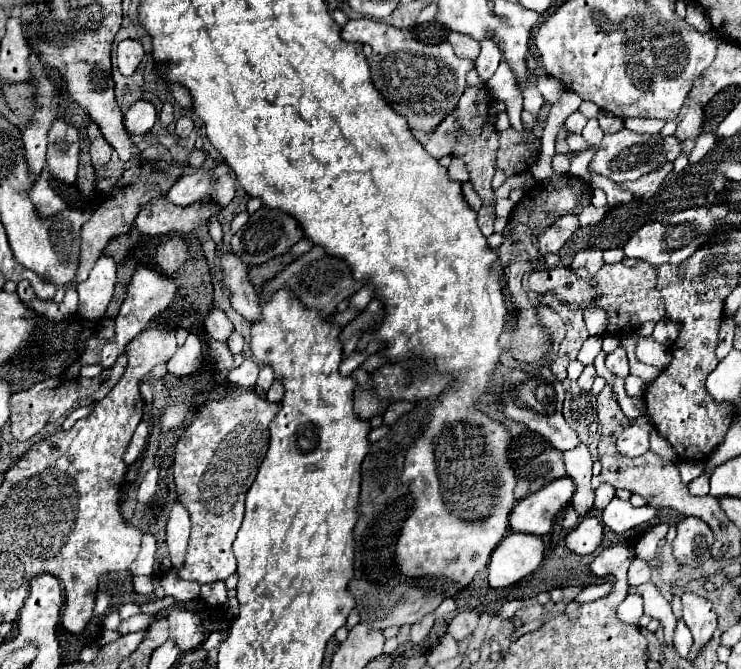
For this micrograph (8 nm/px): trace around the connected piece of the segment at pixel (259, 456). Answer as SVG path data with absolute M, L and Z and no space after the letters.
M240 387L230 391L224 399L210 401L204 407L200 407L192 423L186 427L182 439L176 445L174 465L172 465L178 501L188 509L192 517L192 535L190 535L188 553L184 559L184 567L178 569L178 575L182 579L198 583L216 583L216 581L226 581L230 575L236 573L237 561L232 545L244 517L244 497L250 485L254 483L258 467L268 451L268 439L270 439L268 425L278 411L280 403L270 403L258 397L254 389Z

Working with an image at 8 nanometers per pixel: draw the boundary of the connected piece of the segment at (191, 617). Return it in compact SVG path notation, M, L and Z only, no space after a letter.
M174 607L168 613L168 621L170 621L170 639L180 647L182 653L198 649L204 643L206 633L204 633L202 621L196 613Z

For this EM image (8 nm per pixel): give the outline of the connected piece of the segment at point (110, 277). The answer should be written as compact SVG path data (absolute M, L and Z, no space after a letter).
M100 255L90 271L90 277L84 283L76 285L76 291L80 295L78 313L84 319L104 317L104 311L114 293L114 285L116 285L116 263L108 255Z

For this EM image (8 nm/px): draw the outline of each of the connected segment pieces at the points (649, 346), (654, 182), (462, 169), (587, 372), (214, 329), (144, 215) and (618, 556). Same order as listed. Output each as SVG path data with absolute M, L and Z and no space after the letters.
M638 337L638 347L636 347L636 357L642 361L642 363L648 363L648 365L654 365L658 369L664 369L672 355L670 355L670 349L658 341L654 341L652 337Z
M664 165L662 169L654 171L654 175L650 177L642 177L642 181L634 181L634 183L622 183L620 189L632 191L636 197L652 197L656 193L656 189L660 187L660 183L664 181L664 177L672 171L672 165Z
M452 157L452 163L448 167L448 177L452 181L460 181L460 183L468 181L468 171L466 171L466 165L460 157Z
M588 365L588 367L584 367L582 375L578 377L578 385L580 385L584 391L590 391L594 379L596 379L596 369L594 369L594 365Z
M212 307L208 313L206 313L206 319L204 319L204 329L210 337L218 339L218 341L228 341L230 333L234 331L234 325L232 321L226 317L226 313L218 307Z
M158 197L156 201L150 201L144 205L134 219L134 227L142 235L166 235L166 233L192 233L202 221L208 221L214 213L218 213L220 207L206 203L192 203L188 207L170 205L164 197Z
M612 545L608 549L604 549L590 565L592 573L598 575L598 577L604 577L608 573L612 573L614 577L618 577L620 573L624 573L626 577L626 571L628 571L628 565L632 563L634 559L634 549L632 547L626 547L626 545Z

